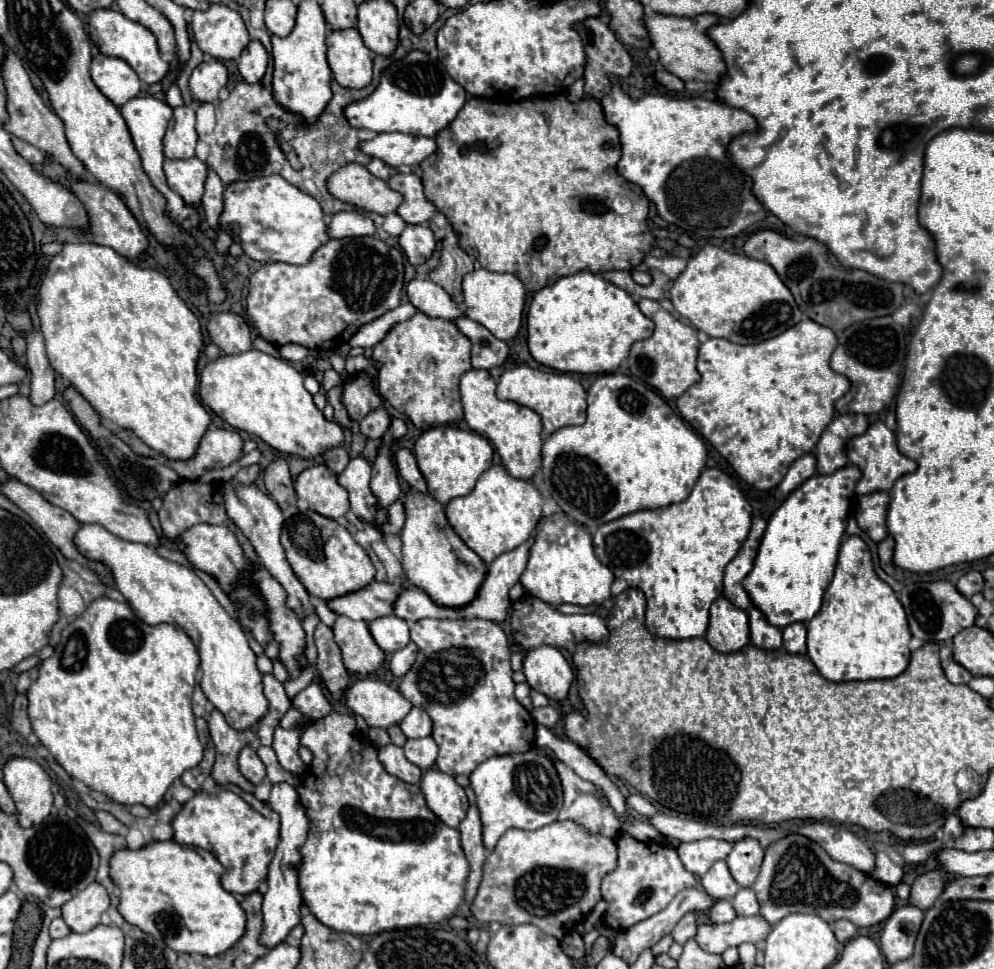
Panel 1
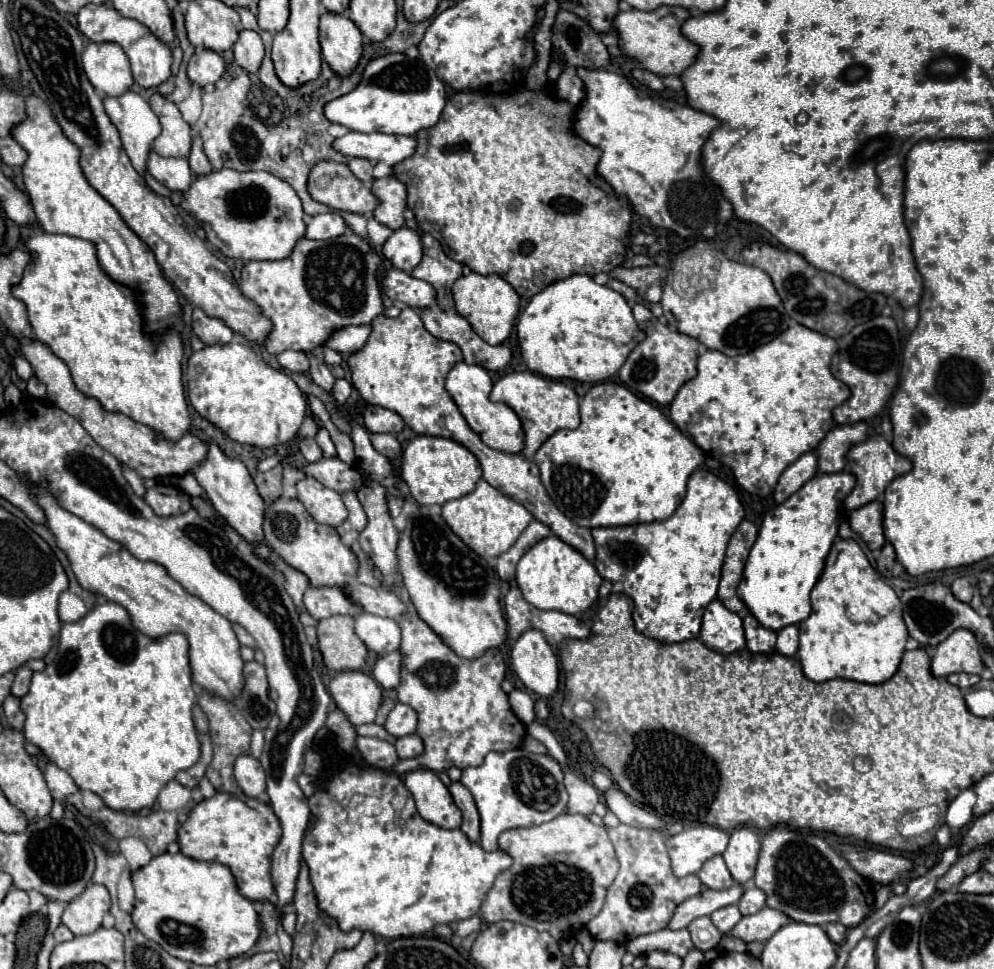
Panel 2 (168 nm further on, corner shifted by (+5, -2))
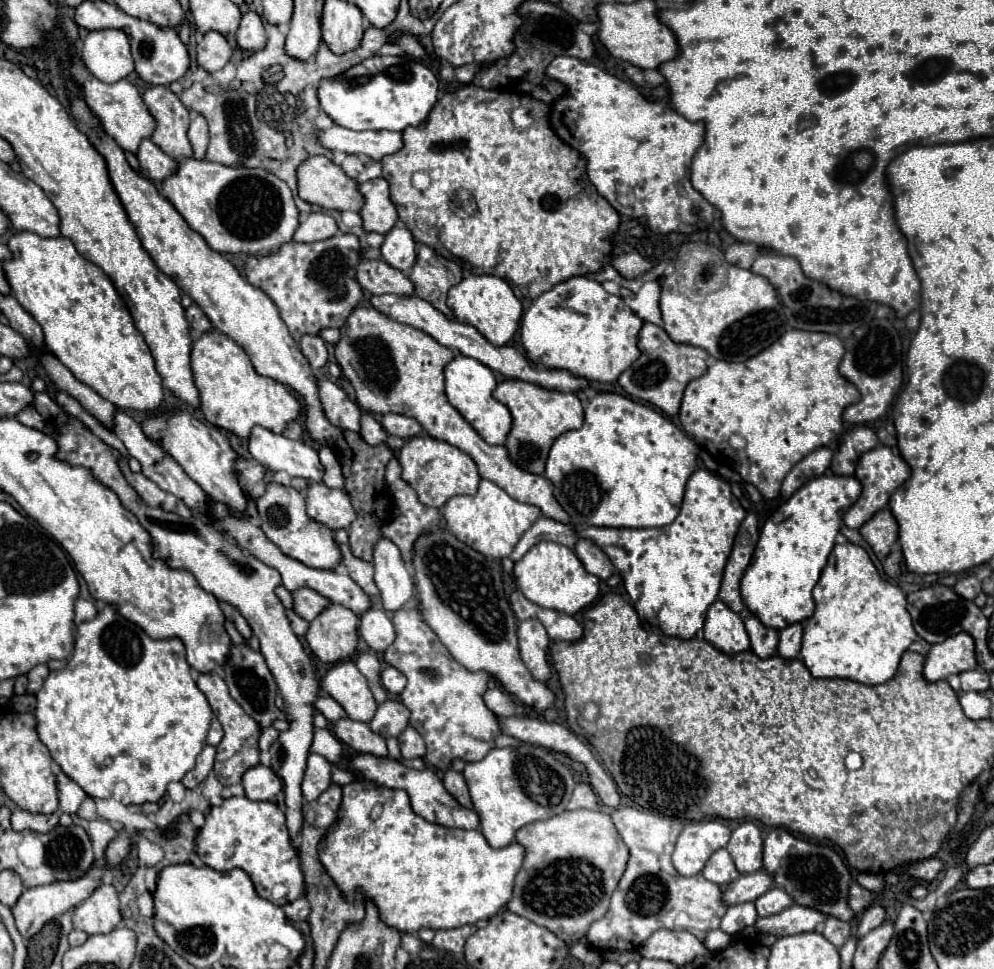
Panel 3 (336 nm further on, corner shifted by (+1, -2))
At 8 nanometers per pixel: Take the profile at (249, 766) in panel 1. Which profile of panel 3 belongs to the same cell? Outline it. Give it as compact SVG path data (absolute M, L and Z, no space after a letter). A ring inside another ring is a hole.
M255 765L253 769L245 771L243 787L245 787L245 795L251 801L269 801L281 791L281 781L269 767Z

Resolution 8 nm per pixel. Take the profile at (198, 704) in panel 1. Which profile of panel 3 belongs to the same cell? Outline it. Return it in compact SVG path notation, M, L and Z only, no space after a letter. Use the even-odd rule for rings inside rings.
M213 717L213 719L211 719L211 729L209 729L209 735L207 735L207 743L209 743L209 745L219 745L221 737L223 737L221 723Z

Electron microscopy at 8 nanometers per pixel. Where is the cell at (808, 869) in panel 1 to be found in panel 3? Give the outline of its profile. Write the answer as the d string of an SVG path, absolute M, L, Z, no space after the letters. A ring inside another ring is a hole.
M783 827L772 828L763 836L763 869L773 873L775 885L783 887L785 893L793 897L795 903L803 907L817 909L825 915L833 915L841 921L851 921L855 917L853 909L849 909L849 885L851 885L851 871L843 857L831 849L829 845L817 845L805 839L799 839Z

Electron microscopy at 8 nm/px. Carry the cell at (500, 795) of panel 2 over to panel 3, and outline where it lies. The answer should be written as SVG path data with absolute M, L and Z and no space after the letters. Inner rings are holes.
M521 745L517 749L495 747L485 759L467 763L463 777L469 785L473 807L481 819L481 833L495 849L511 845L517 829L565 811L565 799L569 803L575 785L571 771L553 759L551 753L535 745Z

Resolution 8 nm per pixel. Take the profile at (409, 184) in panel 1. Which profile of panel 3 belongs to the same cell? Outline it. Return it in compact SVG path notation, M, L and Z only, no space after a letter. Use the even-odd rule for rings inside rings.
M379 177L361 183L359 191L365 197L365 205L361 209L365 231L377 231L383 235L389 233L395 227L395 221L399 219L397 209L389 197L389 183Z

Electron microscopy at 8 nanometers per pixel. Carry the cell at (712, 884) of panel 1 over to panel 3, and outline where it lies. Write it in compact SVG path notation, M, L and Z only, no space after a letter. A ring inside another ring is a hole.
M719 849L717 853L713 853L713 857L709 857L709 861L705 863L705 869L701 873L707 881L711 881L715 885L727 885L741 875L735 869L735 863L729 857L727 849Z

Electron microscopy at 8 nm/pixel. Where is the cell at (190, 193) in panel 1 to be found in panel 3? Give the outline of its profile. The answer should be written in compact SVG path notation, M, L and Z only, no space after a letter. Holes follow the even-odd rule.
M143 139L137 151L137 159L141 163L141 173L151 181L163 181L177 169L177 161L165 155L151 139Z

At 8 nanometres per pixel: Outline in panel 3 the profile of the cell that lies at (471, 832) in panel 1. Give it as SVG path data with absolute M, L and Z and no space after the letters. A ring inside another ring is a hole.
M447 771L443 783L445 783L445 789L447 789L447 791L449 791L449 793L451 793L451 795L453 795L453 797L463 805L463 807L473 809L471 795L469 795L467 783L465 783L465 779L463 779L461 773L457 773L457 771Z

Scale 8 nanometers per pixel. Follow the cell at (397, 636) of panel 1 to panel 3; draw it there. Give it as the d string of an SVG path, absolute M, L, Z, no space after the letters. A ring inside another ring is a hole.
M383 609L365 611L361 615L359 631L365 643L373 651L379 651L379 653L383 653L395 641L395 635L397 635L393 629L393 621L389 619L389 615Z

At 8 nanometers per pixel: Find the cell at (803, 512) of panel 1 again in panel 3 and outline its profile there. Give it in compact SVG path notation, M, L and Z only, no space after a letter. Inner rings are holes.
M821 475L805 483L779 507L783 515L781 521L769 519L763 525L753 559L741 579L741 597L747 609L759 617L765 627L781 631L813 615L815 603L811 591L827 565L845 509L849 509L859 495L861 483L855 477Z

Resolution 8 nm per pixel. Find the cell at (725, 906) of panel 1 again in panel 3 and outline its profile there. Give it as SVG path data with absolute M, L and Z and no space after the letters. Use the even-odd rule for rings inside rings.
M753 903L731 905L731 907L727 907L727 913L721 919L721 929L725 933L733 935L745 927L751 927L755 923L755 919L757 919L757 911L755 911Z

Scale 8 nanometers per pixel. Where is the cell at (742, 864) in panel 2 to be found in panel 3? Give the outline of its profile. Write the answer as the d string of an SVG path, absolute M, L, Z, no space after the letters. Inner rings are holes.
M741 823L729 839L729 855L739 873L755 873L763 869L763 839L757 825Z

